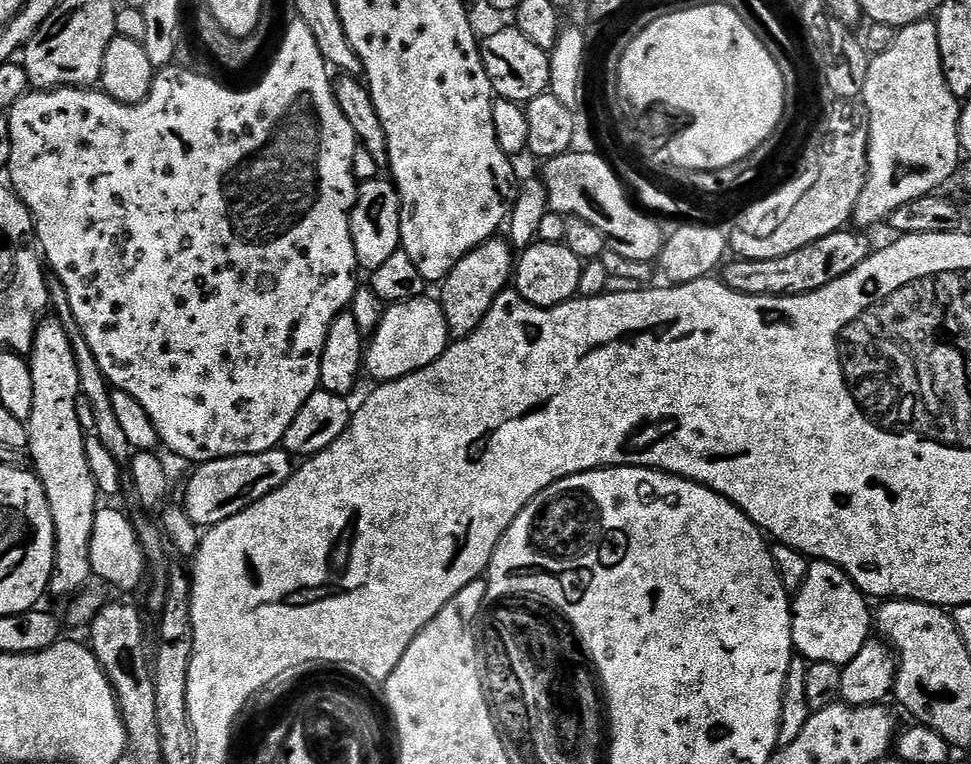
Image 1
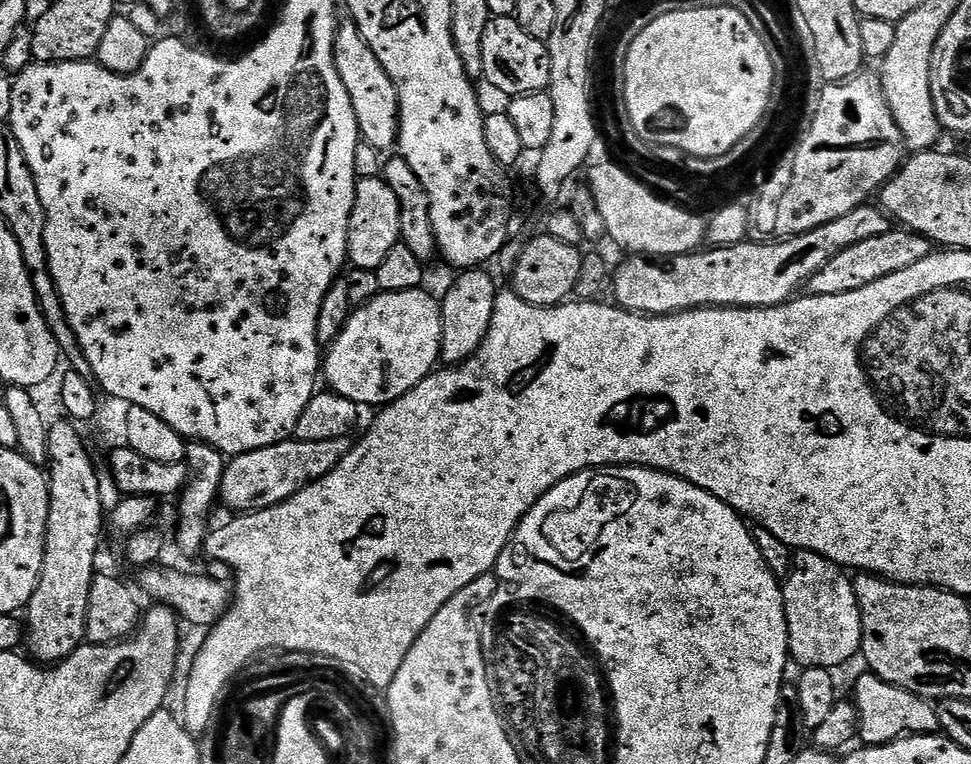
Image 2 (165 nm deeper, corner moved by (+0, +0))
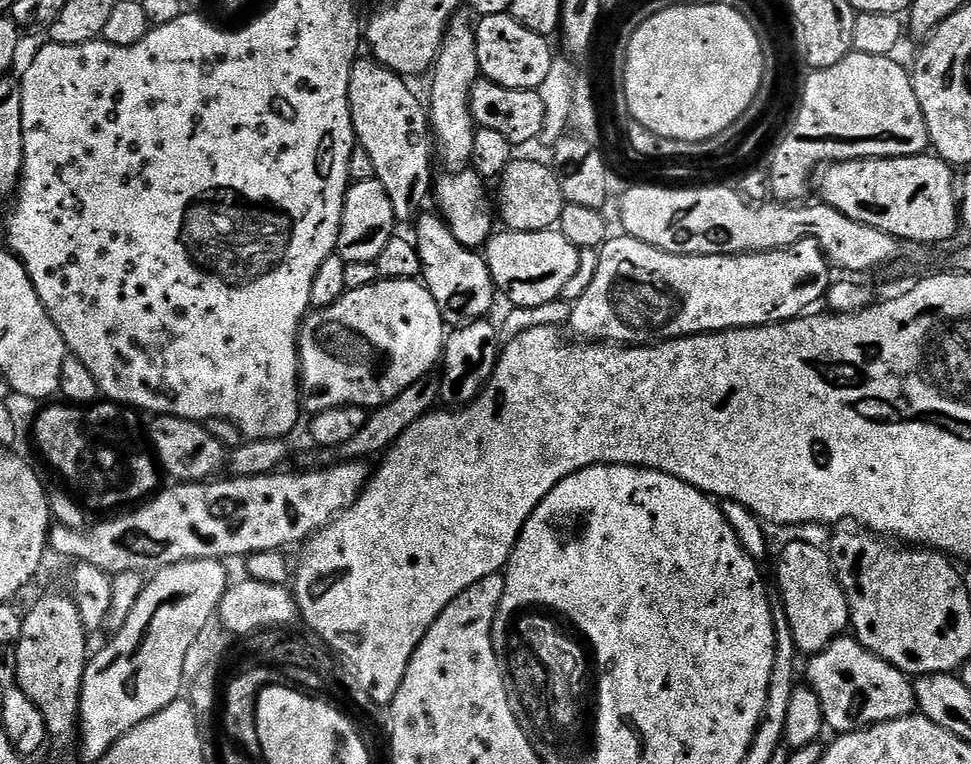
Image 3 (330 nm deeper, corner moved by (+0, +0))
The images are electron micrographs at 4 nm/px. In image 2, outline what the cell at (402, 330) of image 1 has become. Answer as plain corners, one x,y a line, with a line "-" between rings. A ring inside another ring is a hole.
423,287
401,292
381,291
369,304
359,305
348,317
342,334
333,344
327,345
322,360
322,376
328,379
327,387
342,398
350,398
356,404
387,406
402,398
411,388
416,388
437,367
442,342
442,318
437,297
424,292

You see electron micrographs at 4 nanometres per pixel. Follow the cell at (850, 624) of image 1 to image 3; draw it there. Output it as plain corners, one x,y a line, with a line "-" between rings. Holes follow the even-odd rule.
792,540
780,552
780,561
776,564
776,584
780,587
778,598
784,603
786,618
790,618
790,634
794,634
797,653
811,658
817,652
826,650
841,636
849,631
848,599
836,577
834,566
830,562
827,551
808,540

